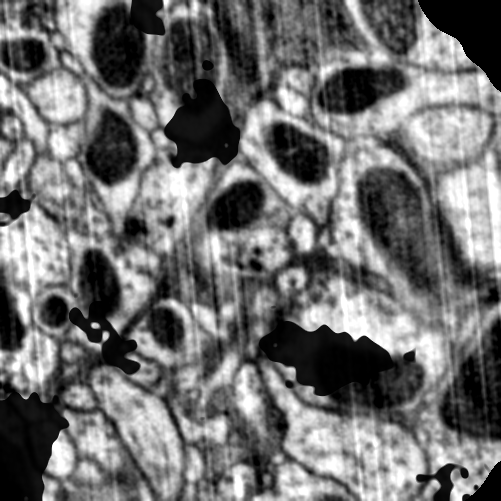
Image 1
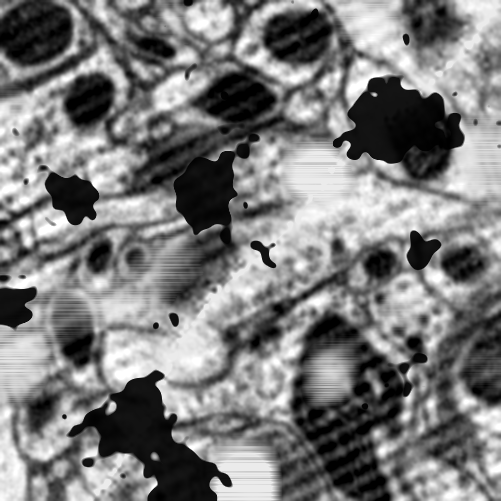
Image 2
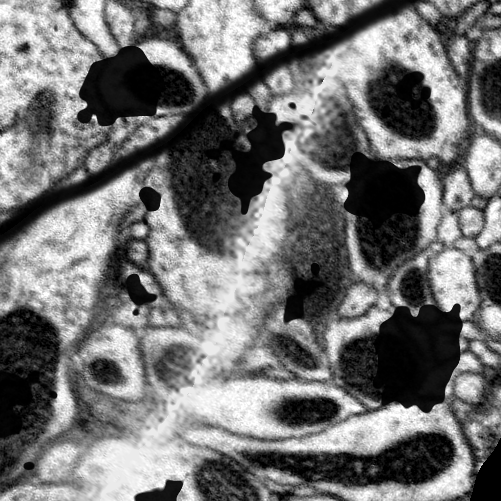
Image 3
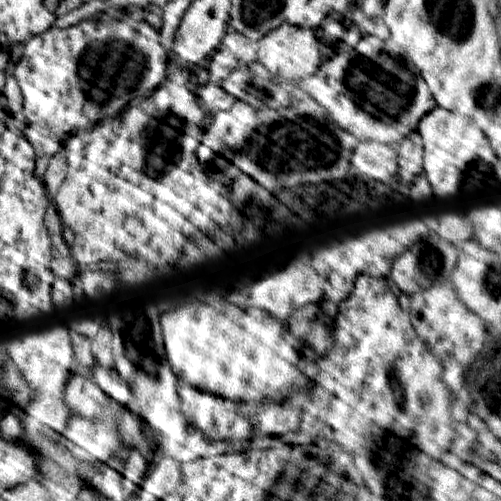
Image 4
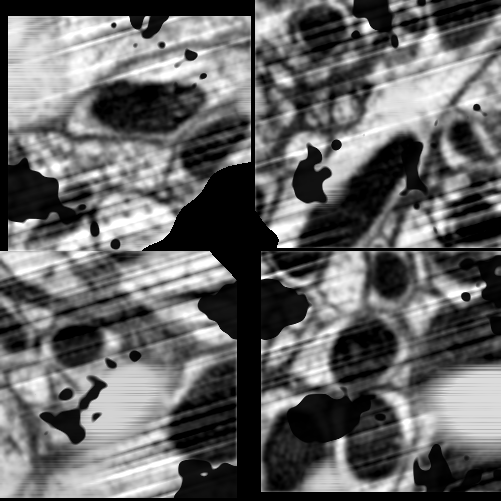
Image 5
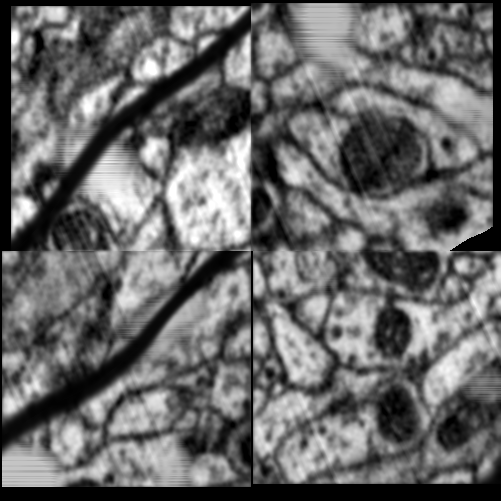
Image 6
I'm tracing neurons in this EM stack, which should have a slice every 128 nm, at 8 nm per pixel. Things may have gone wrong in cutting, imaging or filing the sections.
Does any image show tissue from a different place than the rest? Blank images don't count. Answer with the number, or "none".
6

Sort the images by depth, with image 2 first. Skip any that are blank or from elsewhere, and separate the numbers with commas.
2, 4, 3, 5, 1

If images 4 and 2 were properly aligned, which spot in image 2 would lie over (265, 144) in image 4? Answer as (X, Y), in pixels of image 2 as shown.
(186, 102)

